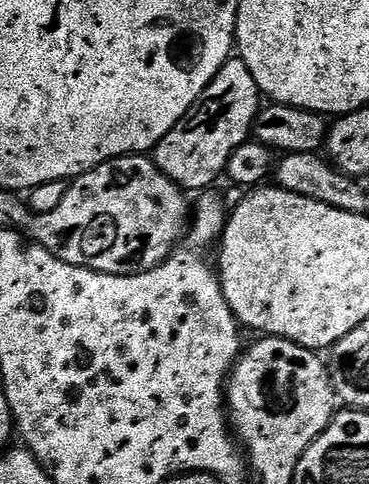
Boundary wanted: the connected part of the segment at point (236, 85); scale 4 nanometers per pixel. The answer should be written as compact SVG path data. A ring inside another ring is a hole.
M230 59L206 87L200 104L152 150L151 160L182 189L208 190L209 184L228 170L233 152L250 140L253 121L262 105L263 94L247 63Z

